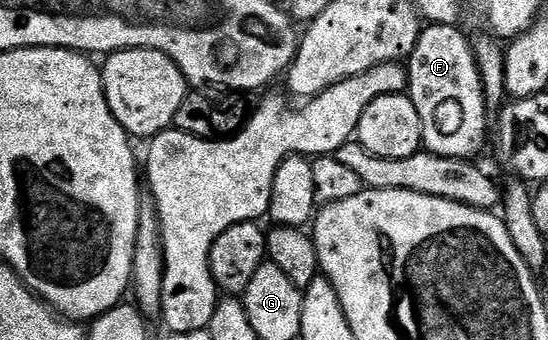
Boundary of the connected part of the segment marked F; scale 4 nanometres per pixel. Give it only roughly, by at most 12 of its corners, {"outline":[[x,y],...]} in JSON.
{"outline":[[426,24],[407,96],[428,152],[467,161],[490,128],[474,42]]}

